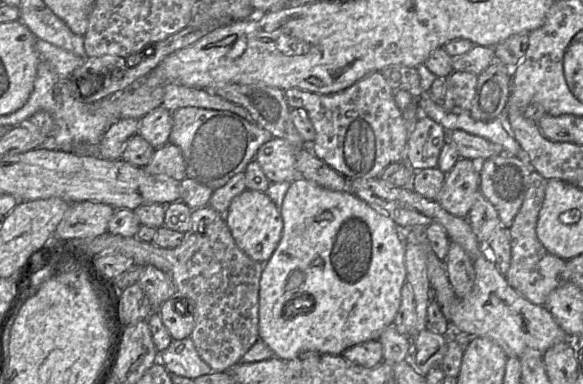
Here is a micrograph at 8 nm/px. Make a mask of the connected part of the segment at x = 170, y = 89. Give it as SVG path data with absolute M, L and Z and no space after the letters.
M178 83L164 85L164 96L157 106L174 112L182 107L199 107L205 109L231 111L254 122L251 114L242 106L234 104L218 95L210 94L204 89L189 88Z

